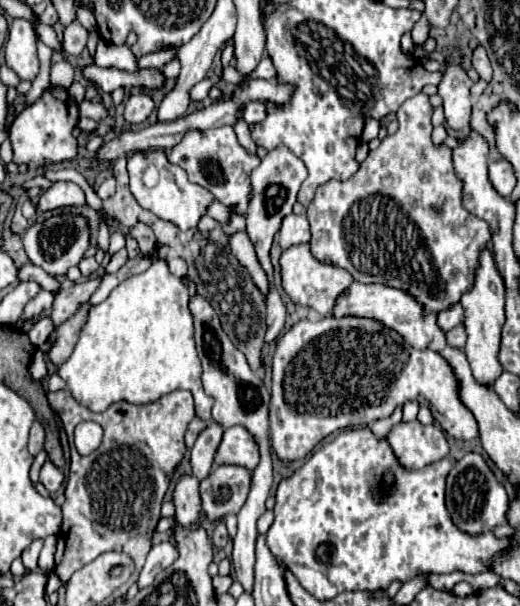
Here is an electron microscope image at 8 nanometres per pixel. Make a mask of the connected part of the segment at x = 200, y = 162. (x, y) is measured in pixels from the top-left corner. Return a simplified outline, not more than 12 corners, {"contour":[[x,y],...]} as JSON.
{"contour":[[233,127],[189,133],[169,161],[245,215],[261,161]]}

